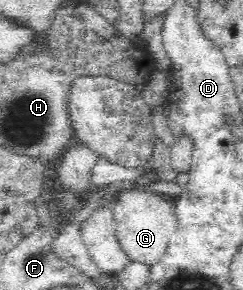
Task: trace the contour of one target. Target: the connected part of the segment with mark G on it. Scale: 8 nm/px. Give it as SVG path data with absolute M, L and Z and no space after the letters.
M128 189L116 195L111 208L118 242L130 261L155 265L165 253L170 238L178 228L178 217L173 205L161 195L157 195L157 192Z

